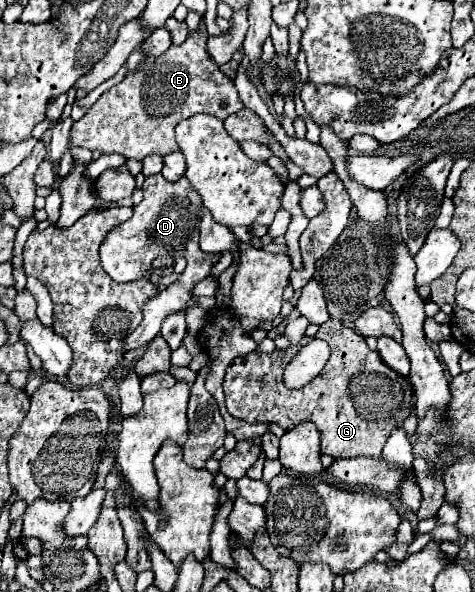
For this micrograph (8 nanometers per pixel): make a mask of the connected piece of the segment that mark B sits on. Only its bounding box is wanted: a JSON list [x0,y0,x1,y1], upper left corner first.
[71,18,243,160]

